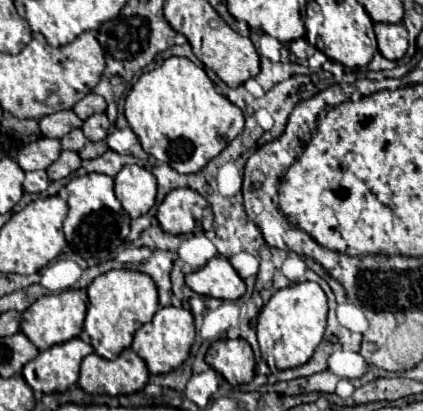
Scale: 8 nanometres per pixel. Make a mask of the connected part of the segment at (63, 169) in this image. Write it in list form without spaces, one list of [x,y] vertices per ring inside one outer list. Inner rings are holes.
[[[62,151],[60,157],[46,169],[50,181],[56,181],[56,179],[62,179],[62,177],[68,177],[70,173],[74,173],[78,167],[80,167],[80,157],[76,151]]]

